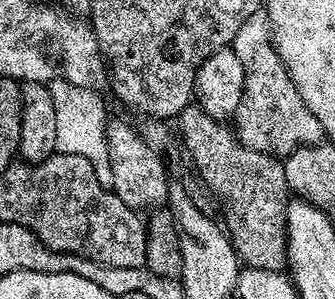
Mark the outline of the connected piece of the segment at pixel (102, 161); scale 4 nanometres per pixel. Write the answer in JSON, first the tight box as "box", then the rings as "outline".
{"box":[49,80,112,187],"outline":[[[54,80],[49,83],[52,105],[56,108],[56,151],[59,154],[82,156],[92,164],[100,184],[110,187],[112,184],[112,164],[108,156],[106,123],[108,115],[102,107],[98,92],[88,86],[77,86],[71,82]]]}

